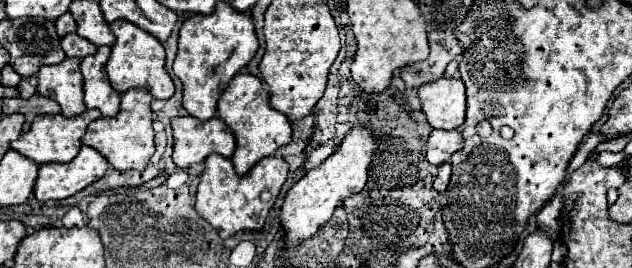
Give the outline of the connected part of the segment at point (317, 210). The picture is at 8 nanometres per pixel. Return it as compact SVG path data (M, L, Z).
M356 125L346 133L344 143L336 147L336 151L320 167L308 171L298 183L292 185L280 213L280 221L286 231L286 245L294 245L298 241L304 241L306 237L312 237L332 217L334 209L344 199L364 189L368 181L368 167L372 163L374 153L376 153L374 133L362 125Z

